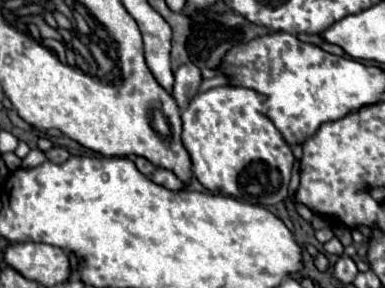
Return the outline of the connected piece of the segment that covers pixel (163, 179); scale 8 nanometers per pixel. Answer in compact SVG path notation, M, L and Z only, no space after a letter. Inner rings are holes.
M159 168L159 170L155 170L149 178L151 178L155 184L165 186L165 188L169 188L169 190L181 190L181 188L183 188L181 180L179 180L171 170L163 170L163 168Z

